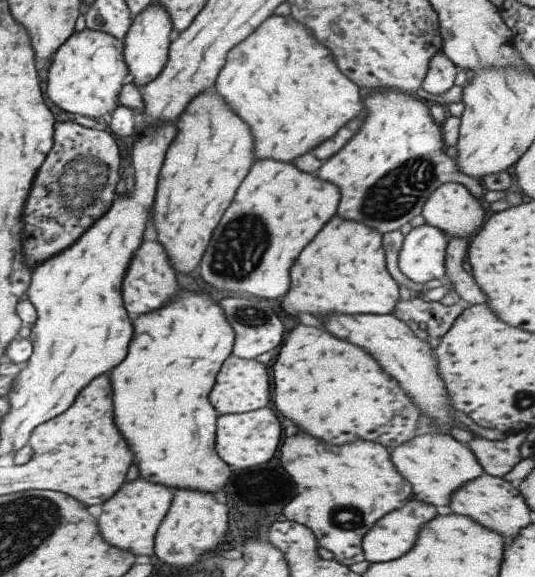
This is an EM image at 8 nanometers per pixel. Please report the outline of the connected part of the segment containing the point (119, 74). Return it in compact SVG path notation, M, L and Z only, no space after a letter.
M84 28L72 32L52 54L44 88L50 101L60 109L102 120L118 105L116 96L122 87L122 78L127 73L123 60L123 40L106 32Z

